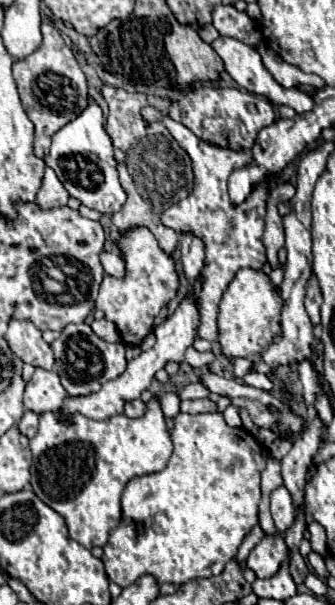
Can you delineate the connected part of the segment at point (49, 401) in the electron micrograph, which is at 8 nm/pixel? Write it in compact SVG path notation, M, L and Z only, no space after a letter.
M36 368L34 376L26 384L24 408L36 414L42 414L48 410L56 412L62 408L64 398L66 398L66 390L62 388L58 374L54 370Z

